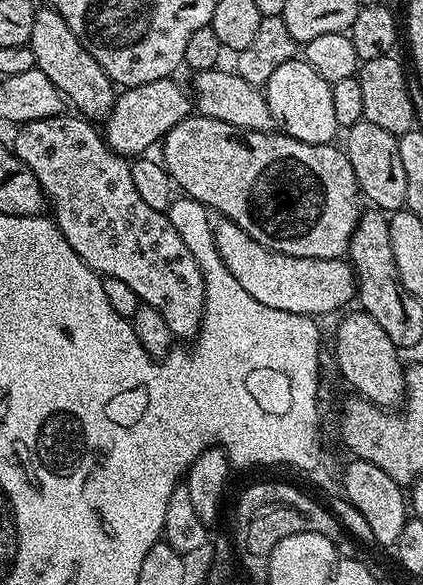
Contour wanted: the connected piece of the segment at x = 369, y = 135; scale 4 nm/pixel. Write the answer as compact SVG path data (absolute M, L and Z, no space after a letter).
M361 121L346 127L347 139L341 142L349 164L357 176L360 195L367 198L372 207L384 212L394 212L406 207L407 185L405 184L405 164L401 164L399 138L393 132L385 132L378 124Z

